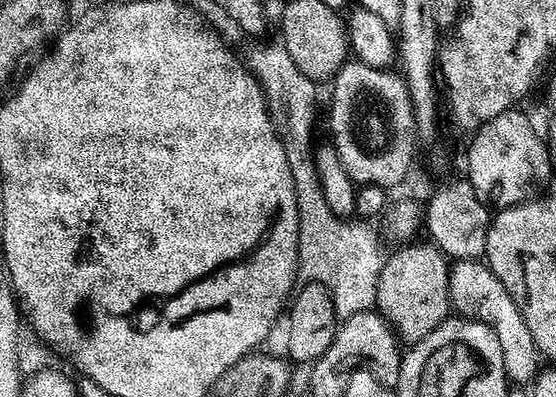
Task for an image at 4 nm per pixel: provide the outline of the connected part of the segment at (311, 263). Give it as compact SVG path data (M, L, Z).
M282 45L253 48L251 56L246 56L245 66L255 76L263 96L267 98L271 124L275 126L281 149L285 149L285 161L289 161L289 169L293 173L293 189L299 210L298 278L326 283L333 297L336 316L340 320L353 317L353 313L358 311L372 310L375 307L375 293L383 259L369 232L359 231L360 224L354 218L335 215L323 200L311 143L311 130L315 127L317 84L305 77L297 65L293 65L293 57L289 57Z

